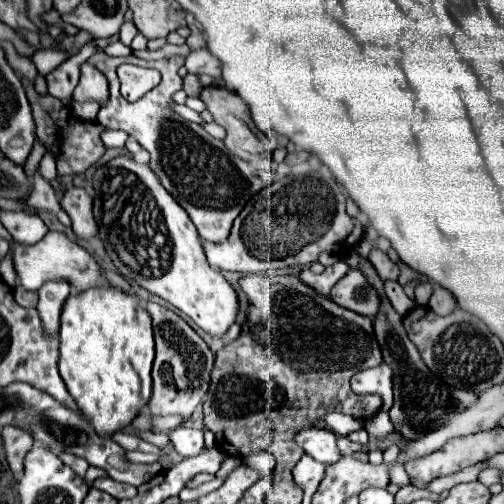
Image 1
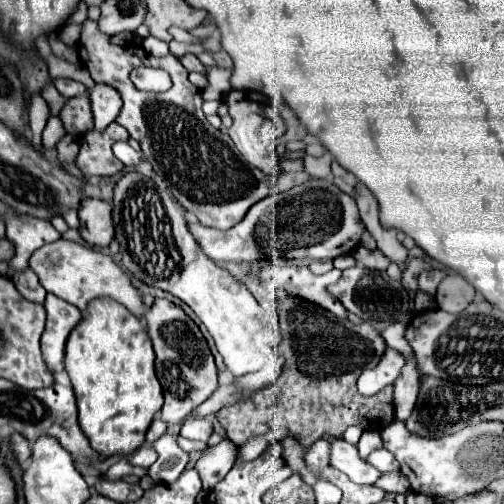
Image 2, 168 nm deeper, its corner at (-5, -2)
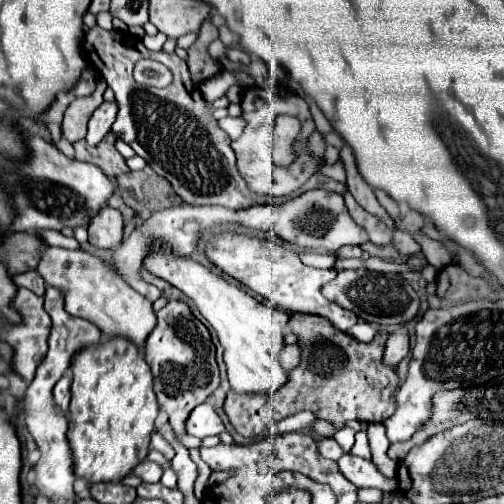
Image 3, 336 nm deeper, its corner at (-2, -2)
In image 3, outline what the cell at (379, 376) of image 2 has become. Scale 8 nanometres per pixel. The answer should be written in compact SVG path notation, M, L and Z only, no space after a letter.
M400 326L394 334L388 336L388 342L386 342L386 350L384 350L384 360L386 360L386 366L390 368L396 368L402 358L408 354L408 332L404 326Z

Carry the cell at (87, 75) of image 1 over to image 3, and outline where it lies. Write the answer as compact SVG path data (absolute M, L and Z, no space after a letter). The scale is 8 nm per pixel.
M102 102L102 106L98 106L98 110L92 114L92 118L88 122L86 142L90 146L98 144L110 132L112 122L116 120L116 112L118 112L116 102Z

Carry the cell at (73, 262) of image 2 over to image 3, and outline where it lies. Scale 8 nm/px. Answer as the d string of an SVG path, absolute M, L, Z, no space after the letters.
M44 246L40 250L40 262L36 270L48 286L62 290L68 314L96 324L106 336L126 336L138 348L142 348L144 338L156 326L152 302L138 294L120 274L116 274L106 260L90 252Z

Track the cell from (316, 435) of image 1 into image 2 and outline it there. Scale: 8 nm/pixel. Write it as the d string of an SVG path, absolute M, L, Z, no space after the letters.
M331 438L331 466L341 470L343 474L349 476L351 482L355 484L375 484L381 476L381 472L365 462L357 448L347 444L343 438Z

